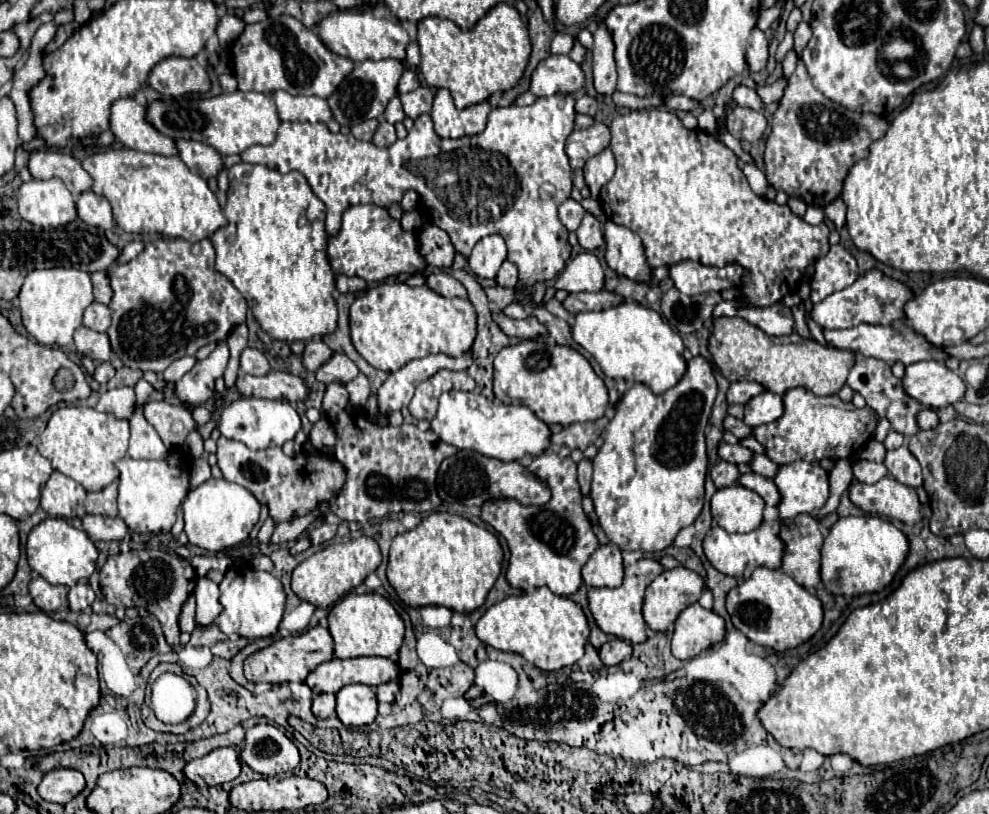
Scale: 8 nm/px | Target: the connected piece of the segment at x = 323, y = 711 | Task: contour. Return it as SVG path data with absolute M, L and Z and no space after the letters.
M320 693L312 703L312 711L316 717L326 719L334 713L334 705L336 705L336 697L332 693Z

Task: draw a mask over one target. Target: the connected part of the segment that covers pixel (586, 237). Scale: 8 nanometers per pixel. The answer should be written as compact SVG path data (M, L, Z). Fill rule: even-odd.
M590 213L584 215L580 227L576 229L576 235L578 235L578 243L586 251L594 251L594 249L598 249L598 247L604 245L602 223L594 215L590 215Z

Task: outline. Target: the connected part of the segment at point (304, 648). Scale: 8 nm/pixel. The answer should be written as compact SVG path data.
M316 625L298 637L286 637L274 641L270 647L252 653L244 661L244 675L252 683L290 683L304 681L312 669L334 657L334 641L328 629Z

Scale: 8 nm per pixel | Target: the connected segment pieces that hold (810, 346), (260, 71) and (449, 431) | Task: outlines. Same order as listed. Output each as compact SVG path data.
M716 317L708 339L708 351L728 381L758 381L778 395L794 387L806 387L814 395L834 395L842 389L854 365L852 351L822 347L814 339L768 339L764 331L742 317Z
M290 15L246 25L232 47L232 55L240 91L272 93L284 89L292 95L316 95L322 99L328 99L336 91L354 65L350 59L332 53L312 29Z
M476 391L442 393L438 413L430 421L430 429L448 445L454 445L458 449L472 449L500 461L520 461L524 455L538 457L552 443L548 425L538 419L532 409L524 405L494 403Z

